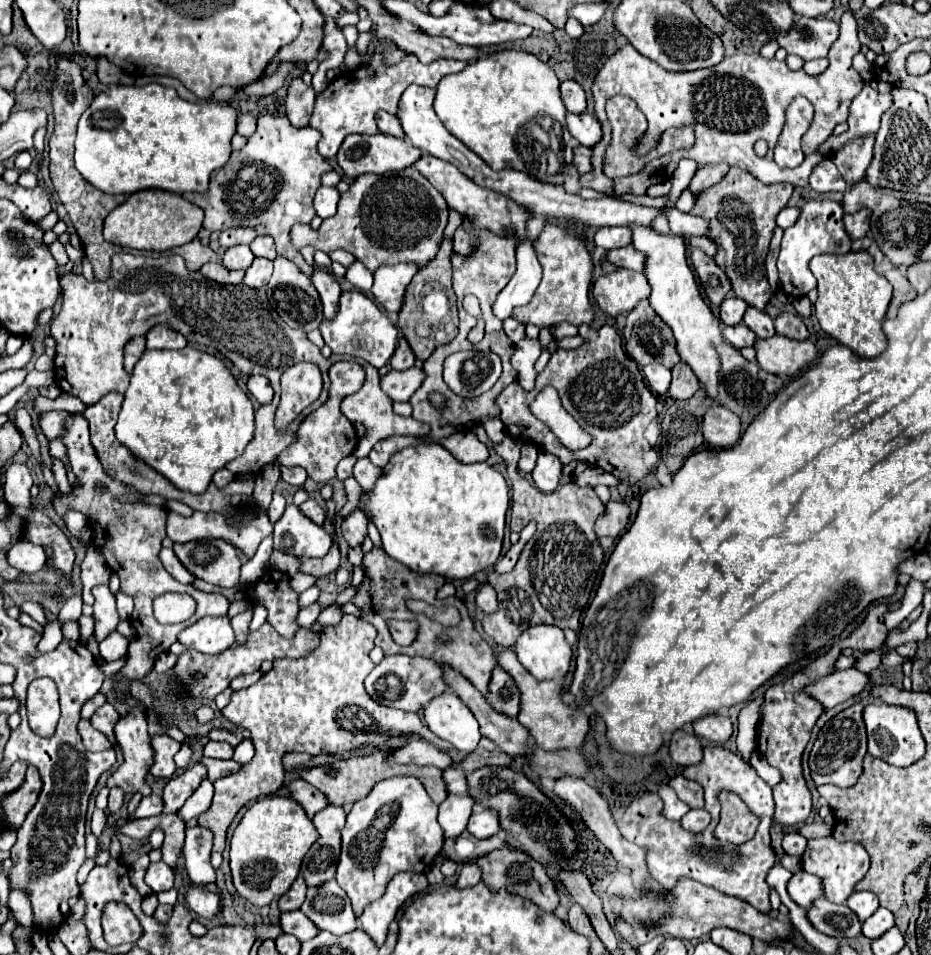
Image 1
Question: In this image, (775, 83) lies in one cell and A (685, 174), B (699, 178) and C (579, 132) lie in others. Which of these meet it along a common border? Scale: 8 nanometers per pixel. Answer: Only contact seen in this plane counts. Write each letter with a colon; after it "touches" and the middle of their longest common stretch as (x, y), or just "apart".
A: touches (678, 162)
B: touches (716, 162)
C: touches (601, 129)

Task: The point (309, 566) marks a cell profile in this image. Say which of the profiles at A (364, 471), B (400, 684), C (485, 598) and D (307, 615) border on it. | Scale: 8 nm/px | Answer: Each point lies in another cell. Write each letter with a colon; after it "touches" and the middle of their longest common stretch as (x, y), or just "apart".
A: apart
B: apart
C: apart
D: apart

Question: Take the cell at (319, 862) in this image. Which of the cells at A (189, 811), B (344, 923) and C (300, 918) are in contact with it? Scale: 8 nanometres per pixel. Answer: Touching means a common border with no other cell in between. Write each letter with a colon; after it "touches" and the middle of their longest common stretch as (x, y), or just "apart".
A: apart
B: touches (315, 886)
C: apart

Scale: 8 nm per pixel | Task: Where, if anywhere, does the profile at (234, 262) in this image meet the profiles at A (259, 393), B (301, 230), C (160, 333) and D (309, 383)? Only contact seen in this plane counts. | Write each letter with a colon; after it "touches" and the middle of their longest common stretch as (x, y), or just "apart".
A: apart
B: apart
C: apart
D: apart

